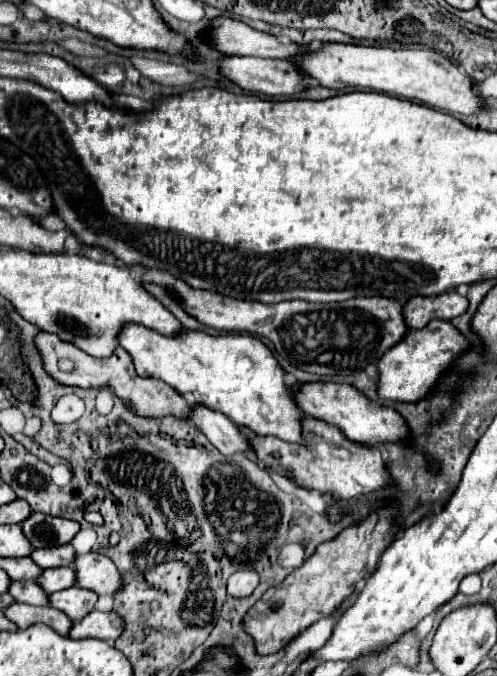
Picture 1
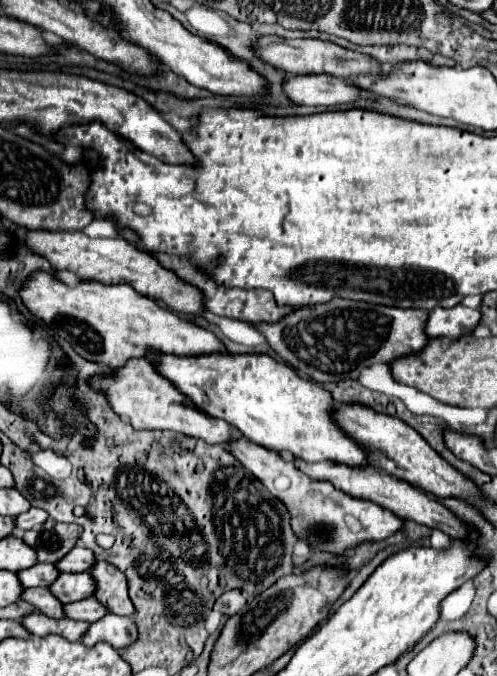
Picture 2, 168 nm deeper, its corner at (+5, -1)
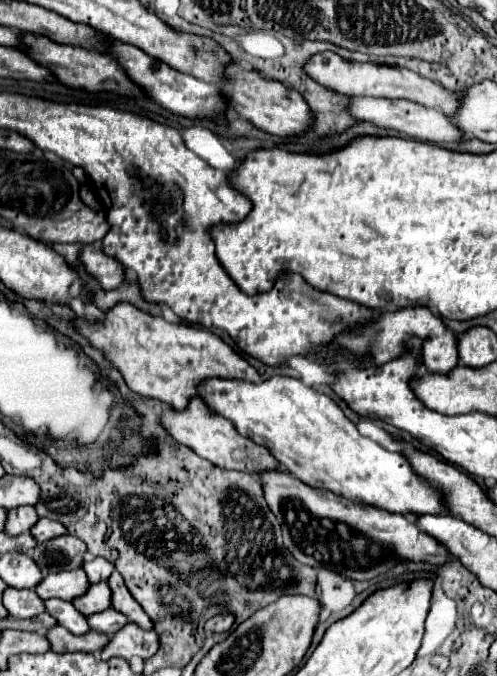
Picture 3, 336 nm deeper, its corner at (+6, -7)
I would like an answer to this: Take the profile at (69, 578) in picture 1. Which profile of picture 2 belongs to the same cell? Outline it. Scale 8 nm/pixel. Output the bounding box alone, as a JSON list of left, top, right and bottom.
[49,572,93,604]

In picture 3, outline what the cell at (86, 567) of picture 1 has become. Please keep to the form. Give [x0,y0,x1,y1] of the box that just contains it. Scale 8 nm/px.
[108,572,154,630]

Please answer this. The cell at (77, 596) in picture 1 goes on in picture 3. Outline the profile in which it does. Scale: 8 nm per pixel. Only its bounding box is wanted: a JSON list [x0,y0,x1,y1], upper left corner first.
[88,608,128,636]

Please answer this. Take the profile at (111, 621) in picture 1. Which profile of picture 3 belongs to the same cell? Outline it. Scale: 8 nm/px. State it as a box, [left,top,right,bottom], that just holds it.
[100,624,160,660]

